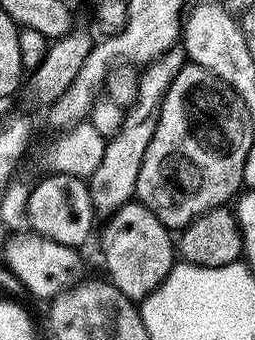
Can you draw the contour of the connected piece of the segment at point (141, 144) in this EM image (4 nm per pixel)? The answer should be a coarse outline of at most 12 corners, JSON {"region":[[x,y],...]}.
{"region":[[167,50],[139,71],[136,98],[86,180],[107,216],[136,198],[160,105],[186,65]]}

